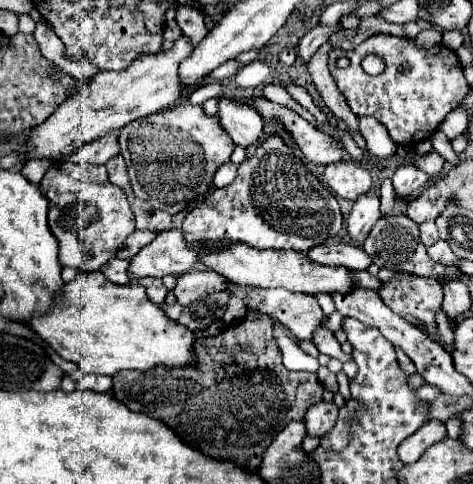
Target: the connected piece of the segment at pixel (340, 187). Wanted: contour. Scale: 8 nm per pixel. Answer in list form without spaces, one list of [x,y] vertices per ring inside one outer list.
[[[340,161],[326,165],[324,179],[337,196],[348,201],[356,201],[360,195],[372,189],[370,171],[354,161]]]

